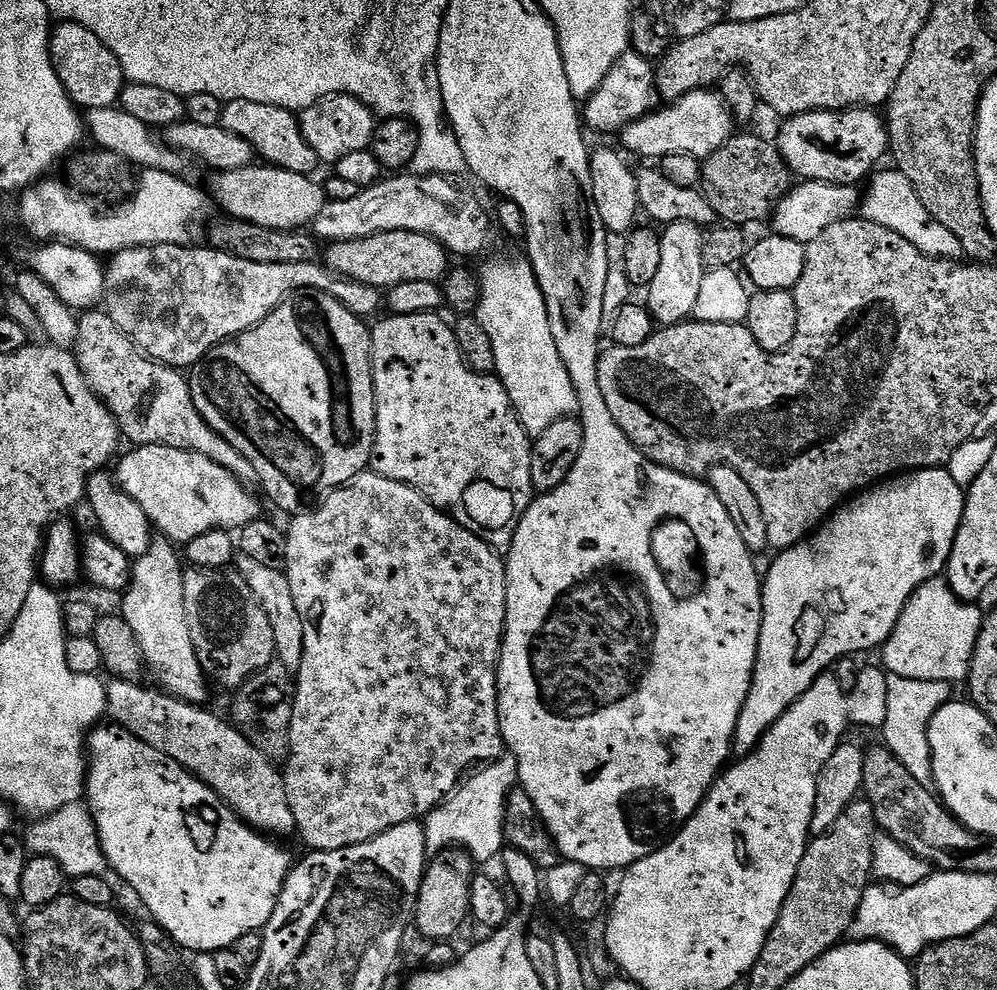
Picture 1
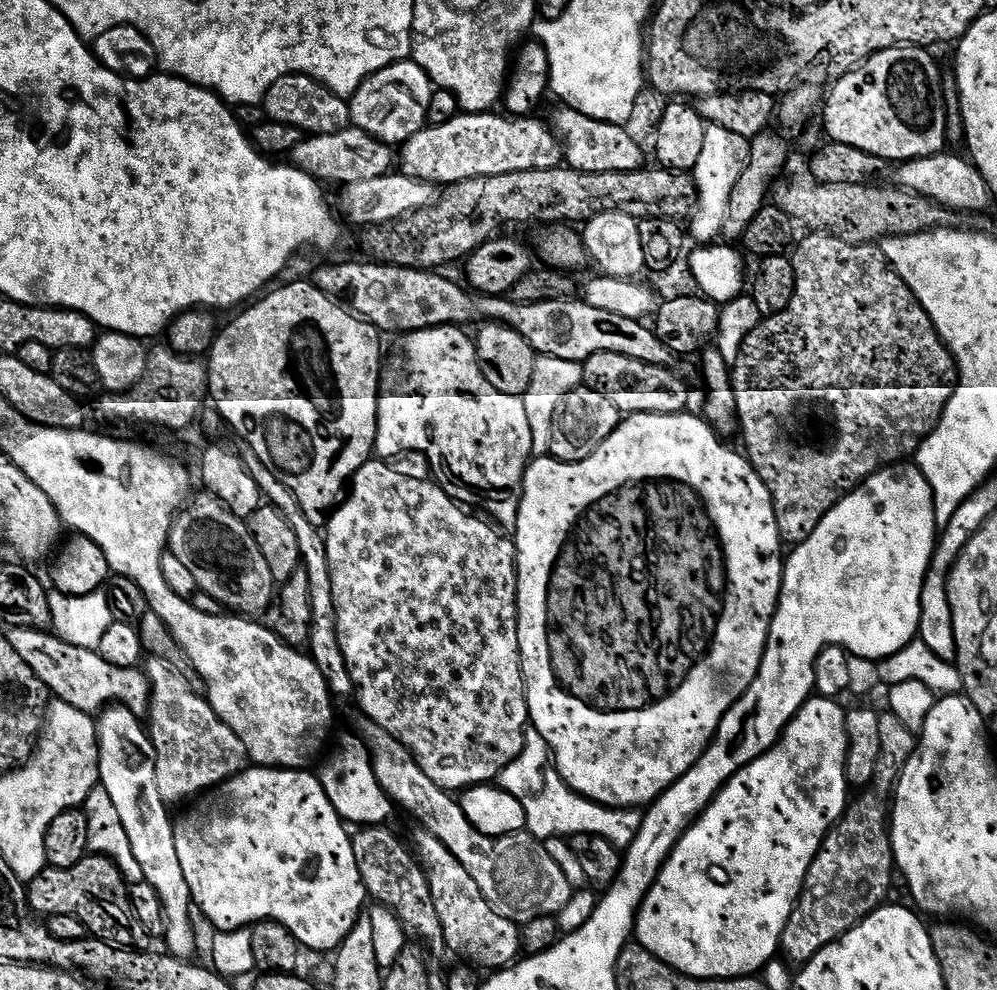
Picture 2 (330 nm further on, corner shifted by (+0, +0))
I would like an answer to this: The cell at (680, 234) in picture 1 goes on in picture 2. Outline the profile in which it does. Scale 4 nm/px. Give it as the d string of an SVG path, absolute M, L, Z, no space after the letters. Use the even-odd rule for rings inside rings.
M708 124L706 130L706 142L702 145L702 154L698 157L698 166L694 169L694 179L696 181L696 211L690 217L690 225L692 224L692 232L690 228L690 236L697 241L700 246L707 246L721 239L724 223L726 222L726 206L730 202L730 194L734 190L734 186L738 182L738 178L742 178L742 170L748 163L748 150L750 147L749 137L742 134L734 134L734 130L726 130L717 124Z

